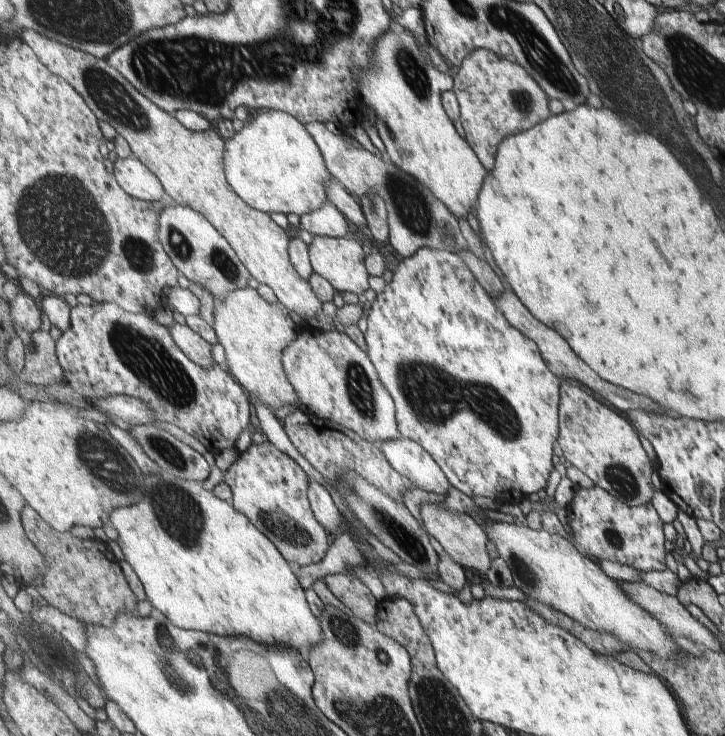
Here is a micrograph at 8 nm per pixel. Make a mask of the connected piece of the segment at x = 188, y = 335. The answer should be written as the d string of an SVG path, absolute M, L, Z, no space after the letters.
M175 323L169 328L171 334L177 342L177 346L193 359L193 362L200 364L203 368L213 368L217 366L211 356L211 343L207 342L203 336L195 332L187 323Z

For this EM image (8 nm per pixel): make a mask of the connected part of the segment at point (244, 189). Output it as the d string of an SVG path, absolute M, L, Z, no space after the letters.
M276 110L256 111L250 121L233 138L225 141L225 172L231 187L249 206L269 214L311 214L329 202L327 184L335 178L325 162L321 148L307 126L295 116Z

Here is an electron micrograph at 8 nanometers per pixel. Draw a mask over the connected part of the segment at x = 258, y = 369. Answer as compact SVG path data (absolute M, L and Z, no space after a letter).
M251 287L229 292L227 298L216 301L214 329L226 355L226 369L244 386L254 401L262 401L274 409L283 406L301 406L299 394L289 380L283 354L297 340L299 327L283 304L269 304Z

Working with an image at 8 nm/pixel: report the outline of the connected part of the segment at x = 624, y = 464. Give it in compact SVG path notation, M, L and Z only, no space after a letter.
M562 381L561 385L561 406L560 406L560 426L561 434L557 440L564 459L587 475L595 485L608 490L615 498L620 498L625 504L632 507L653 504L653 492L655 488L651 482L651 476L655 468L651 466L651 460L641 444L636 427L627 421L625 416L603 404L601 400L595 398L595 394L589 394L577 384L569 384Z

